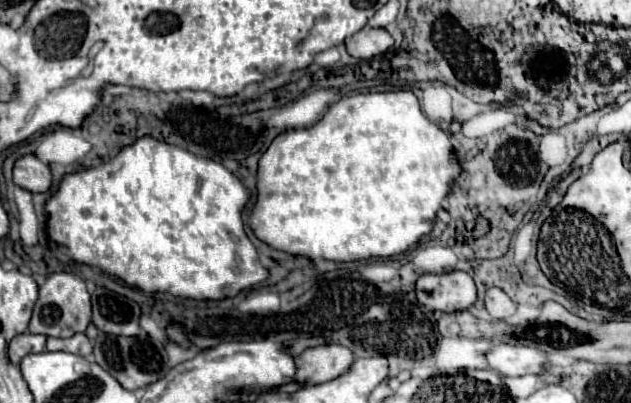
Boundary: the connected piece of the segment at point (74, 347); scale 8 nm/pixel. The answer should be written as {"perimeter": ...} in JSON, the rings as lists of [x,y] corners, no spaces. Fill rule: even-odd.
{"perimeter":[[[75,333],[73,337],[67,339],[47,337],[47,351],[69,351],[81,357],[89,357],[93,353],[93,345],[85,333]]]}

